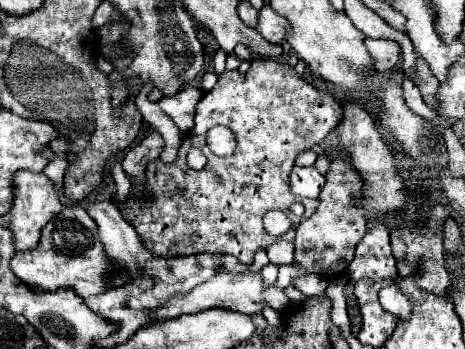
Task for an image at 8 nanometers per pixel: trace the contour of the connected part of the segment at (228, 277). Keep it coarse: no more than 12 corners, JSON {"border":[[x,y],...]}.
{"border":[[218,272],[184,296],[172,296],[160,320],[206,308],[284,312],[284,288],[258,272]]}

